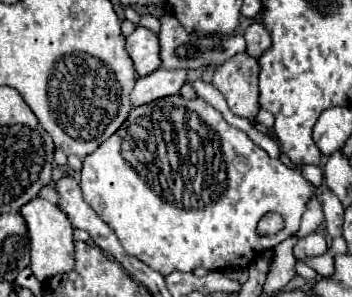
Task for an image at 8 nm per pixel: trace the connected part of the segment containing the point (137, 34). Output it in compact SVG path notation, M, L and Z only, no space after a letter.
M137 26L131 36L127 36L127 54L135 62L135 70L139 76L147 76L161 66L159 58L159 36L153 30L145 30Z

